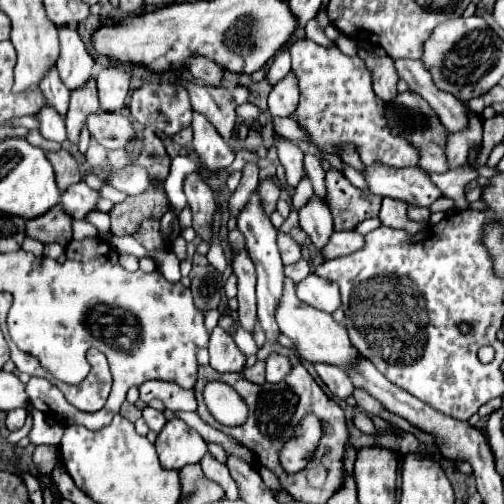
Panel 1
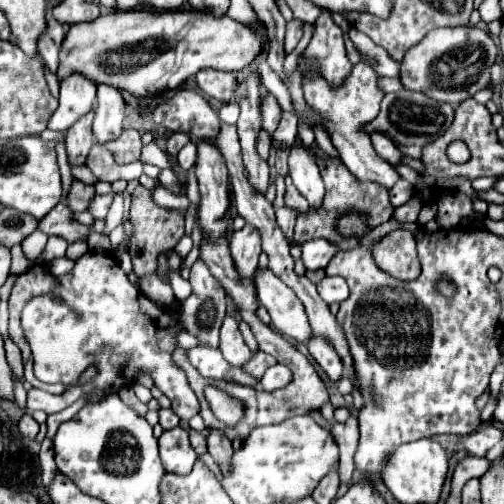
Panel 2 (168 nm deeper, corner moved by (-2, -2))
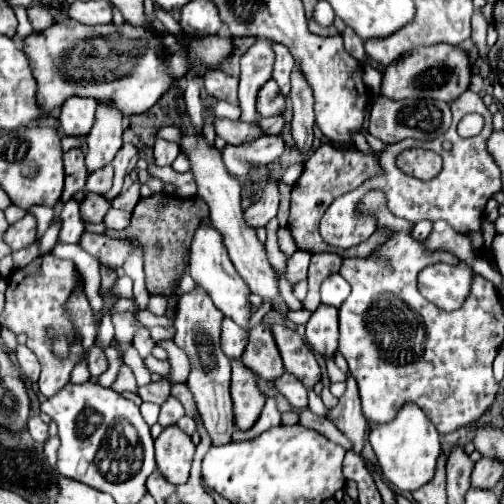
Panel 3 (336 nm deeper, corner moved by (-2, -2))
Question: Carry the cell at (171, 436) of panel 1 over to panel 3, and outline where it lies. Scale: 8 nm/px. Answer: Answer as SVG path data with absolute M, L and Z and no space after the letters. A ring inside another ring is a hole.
M176 425L166 427L154 441L156 465L158 471L170 483L186 483L190 473L190 463L196 451L196 445L188 433Z

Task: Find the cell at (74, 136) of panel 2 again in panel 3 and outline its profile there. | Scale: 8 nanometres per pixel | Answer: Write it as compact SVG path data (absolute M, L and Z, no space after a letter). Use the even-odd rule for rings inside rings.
M72 149L64 153L64 169L66 169L66 183L62 191L62 203L72 199L76 191L82 191L86 185L86 165L84 165L84 153L80 149Z

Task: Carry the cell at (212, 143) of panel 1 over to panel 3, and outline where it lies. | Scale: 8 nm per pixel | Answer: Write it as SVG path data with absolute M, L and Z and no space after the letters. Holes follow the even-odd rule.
M206 219L206 223L196 231L192 247L190 247L190 265L188 265L188 273L192 275L192 279L210 295L212 303L226 315L230 317L234 323L238 323L244 329L250 329L250 317L252 317L252 305L248 301L248 285L244 283L244 279L240 279L240 275L236 273L236 269L232 267L232 261L228 259L228 253L222 245L222 237L220 233L216 233L216 229L212 227L210 219Z

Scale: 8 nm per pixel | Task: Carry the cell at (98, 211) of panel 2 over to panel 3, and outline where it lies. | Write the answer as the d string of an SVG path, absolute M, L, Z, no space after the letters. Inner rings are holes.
M110 209L108 215L104 217L104 225L108 229L116 229L116 231L122 231L126 229L130 223L130 213L128 211L120 211L120 209Z

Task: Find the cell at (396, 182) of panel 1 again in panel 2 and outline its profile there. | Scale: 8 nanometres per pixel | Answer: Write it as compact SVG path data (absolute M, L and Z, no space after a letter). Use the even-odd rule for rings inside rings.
M360 61L354 65L352 75L346 79L344 87L340 87L340 89L328 87L328 83L318 77L302 81L302 89L304 89L304 99L308 101L308 105L314 111L318 111L320 115L324 115L324 125L328 127L332 145L338 149L342 163L352 171L352 175L356 179L360 179L362 183L372 181L372 183L380 183L382 187L392 189L394 183L400 179L398 171L388 161L384 161L382 157L376 155L376 151L370 143L370 137L360 131L360 127L364 123L372 121L380 111L384 91L378 87L378 79L380 79L380 75L376 75L376 69L370 63Z

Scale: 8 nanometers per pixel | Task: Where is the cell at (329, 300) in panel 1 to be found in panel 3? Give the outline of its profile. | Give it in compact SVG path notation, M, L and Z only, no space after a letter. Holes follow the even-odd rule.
M338 273L330 275L324 283L322 283L322 303L328 303L328 305L334 305L334 307L340 307L342 301L350 295L350 285L344 277L340 277Z

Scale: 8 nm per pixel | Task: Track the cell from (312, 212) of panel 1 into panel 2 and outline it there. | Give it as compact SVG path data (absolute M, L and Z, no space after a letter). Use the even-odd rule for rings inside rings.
M304 145L292 147L288 157L288 167L296 189L300 191L302 197L308 199L310 209L320 207L324 199L324 183L320 179L318 165L312 157L312 149L306 149Z

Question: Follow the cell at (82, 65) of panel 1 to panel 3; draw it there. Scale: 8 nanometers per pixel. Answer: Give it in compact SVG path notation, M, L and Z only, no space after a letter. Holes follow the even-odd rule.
M72 97L60 109L60 127L68 137L86 137L96 121L96 101Z

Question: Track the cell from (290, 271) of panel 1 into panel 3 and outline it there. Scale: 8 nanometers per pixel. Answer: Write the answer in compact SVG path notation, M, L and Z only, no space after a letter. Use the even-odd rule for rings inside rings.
M320 253L312 255L310 271L308 271L308 297L304 299L302 307L315 311L320 303L320 285L326 277L338 273L342 267L342 257L338 253Z

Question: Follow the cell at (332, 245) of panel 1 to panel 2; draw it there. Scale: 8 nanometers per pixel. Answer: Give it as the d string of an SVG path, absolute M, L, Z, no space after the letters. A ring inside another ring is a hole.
M314 239L314 241L302 243L300 249L302 249L304 267L310 269L310 271L324 269L330 263L332 255L336 255L340 251L338 247L332 247L332 243L324 241L324 239Z

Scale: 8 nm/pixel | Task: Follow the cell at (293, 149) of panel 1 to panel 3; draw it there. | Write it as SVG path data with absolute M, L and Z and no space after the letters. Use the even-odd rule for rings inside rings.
M270 79L268 83L264 83L264 87L260 87L260 95L258 95L258 101L256 101L256 111L262 117L272 117L272 115L282 115L284 109L286 109L284 97L280 97L280 89Z

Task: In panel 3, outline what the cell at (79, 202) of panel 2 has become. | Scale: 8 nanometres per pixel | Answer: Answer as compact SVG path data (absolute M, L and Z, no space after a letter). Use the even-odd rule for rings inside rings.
M86 193L86 199L80 203L80 215L88 223L102 223L104 215L108 213L108 207L112 207L102 195Z

